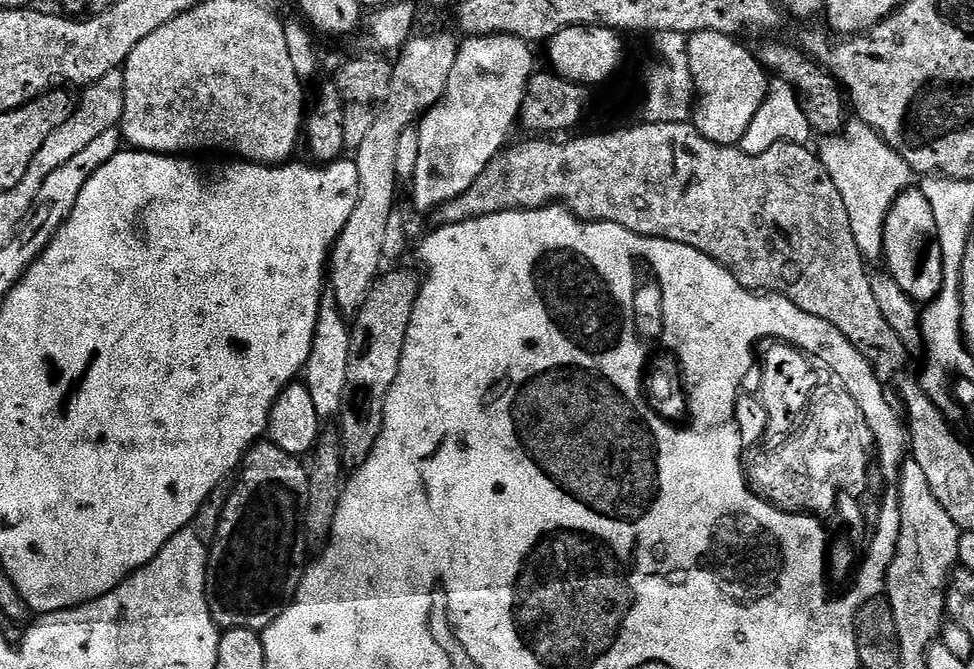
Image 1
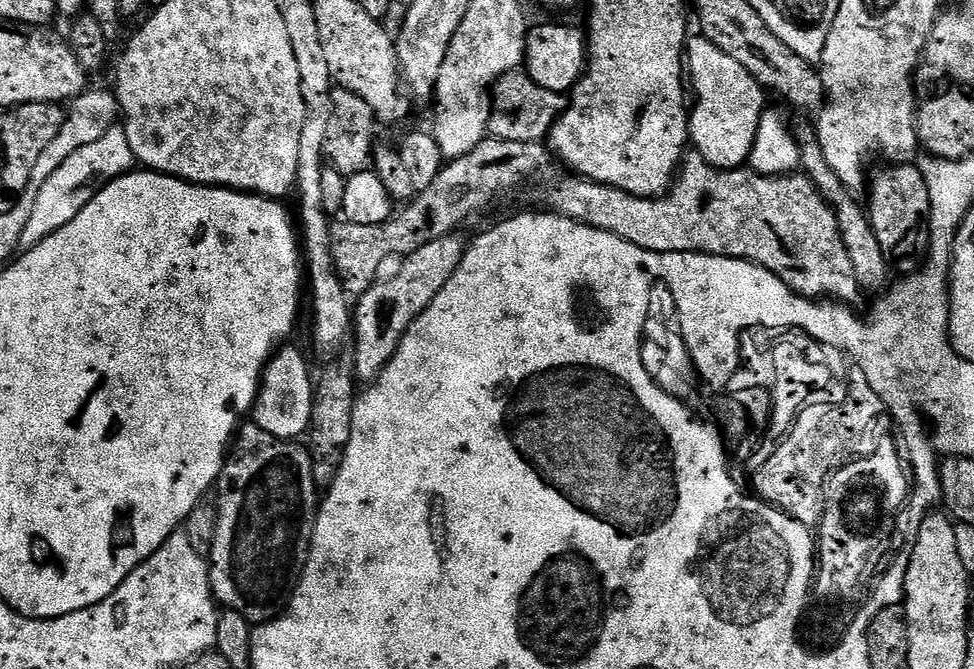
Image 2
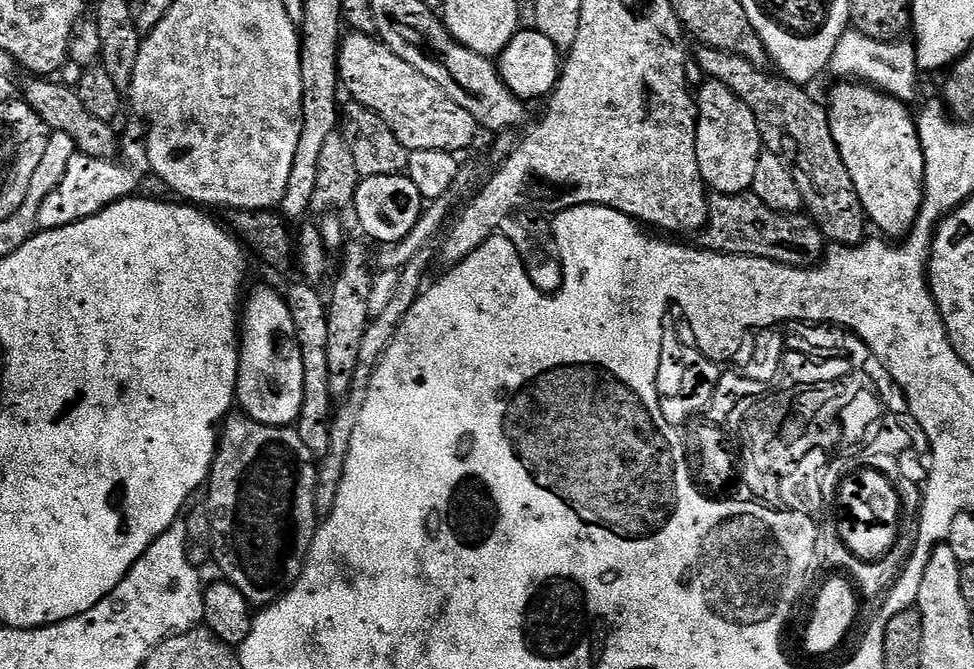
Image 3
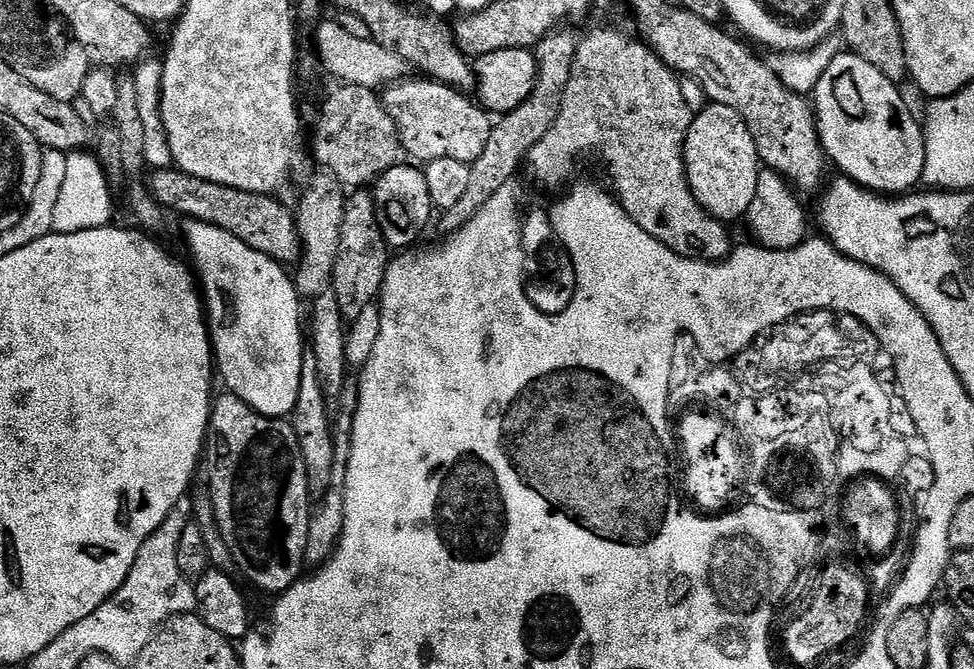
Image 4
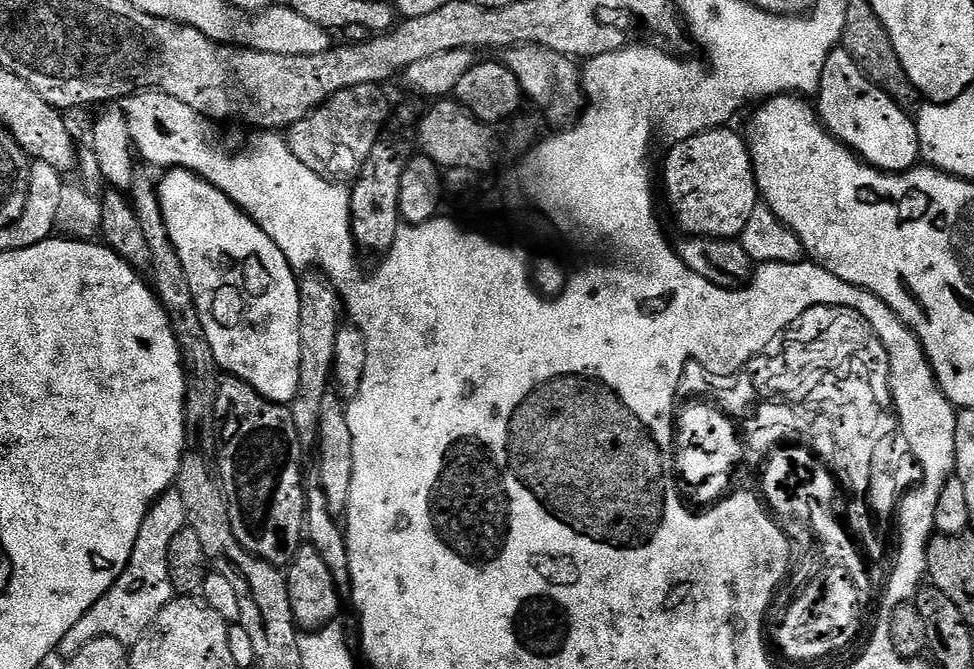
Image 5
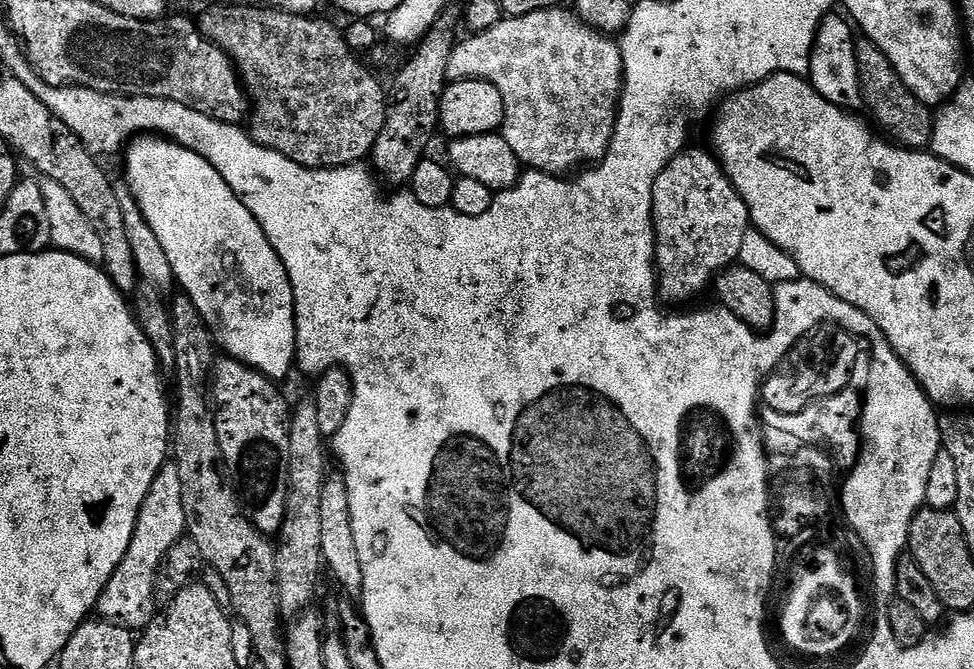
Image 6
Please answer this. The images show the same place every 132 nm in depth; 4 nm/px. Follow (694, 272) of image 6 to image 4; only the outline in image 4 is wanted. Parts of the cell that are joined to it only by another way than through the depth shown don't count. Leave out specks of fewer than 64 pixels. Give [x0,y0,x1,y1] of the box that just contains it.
[684,103,762,222]

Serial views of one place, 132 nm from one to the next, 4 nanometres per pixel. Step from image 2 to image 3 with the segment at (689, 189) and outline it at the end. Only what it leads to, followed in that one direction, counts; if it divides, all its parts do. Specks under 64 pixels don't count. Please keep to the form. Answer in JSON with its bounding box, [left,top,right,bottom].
[698,191,826,268]

